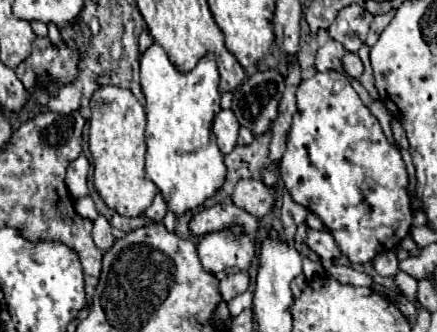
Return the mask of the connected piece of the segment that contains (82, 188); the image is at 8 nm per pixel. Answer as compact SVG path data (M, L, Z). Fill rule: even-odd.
M81 153L75 161L69 163L65 185L73 197L85 197L87 195L87 173L89 173L89 161Z

